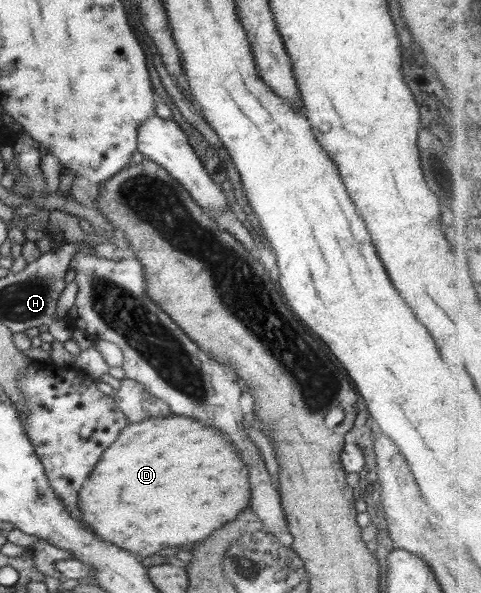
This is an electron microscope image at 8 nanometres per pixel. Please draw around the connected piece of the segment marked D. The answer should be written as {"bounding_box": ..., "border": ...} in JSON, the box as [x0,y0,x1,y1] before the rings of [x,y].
{"bounding_box":[79,414,251,558],"border":[[[171,414],[129,423],[79,488],[83,521],[104,540],[141,558],[207,539],[251,501],[249,471],[215,429]]]}

